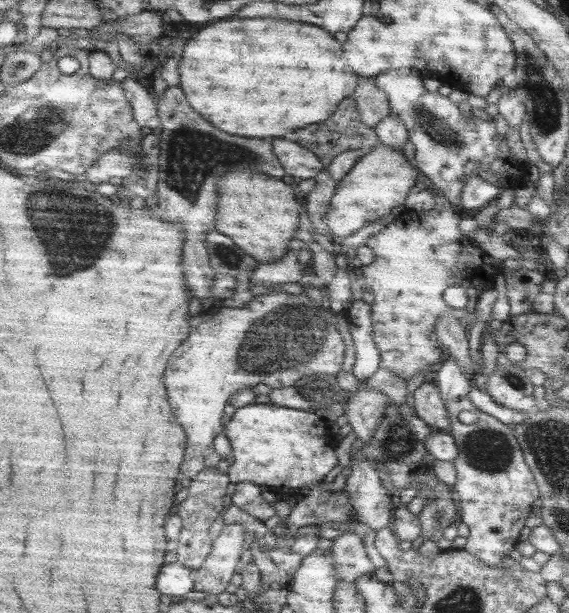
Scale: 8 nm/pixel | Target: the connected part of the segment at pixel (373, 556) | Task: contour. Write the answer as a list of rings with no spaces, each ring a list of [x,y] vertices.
[[[330,522],[330,524],[318,526],[316,532],[318,532],[320,538],[328,538],[328,540],[338,540],[344,534],[356,534],[356,536],[362,538],[362,542],[366,546],[366,554],[372,560],[374,568],[386,566],[384,558],[378,554],[376,544],[374,544],[376,542],[376,532],[370,526],[366,526],[364,522]]]

